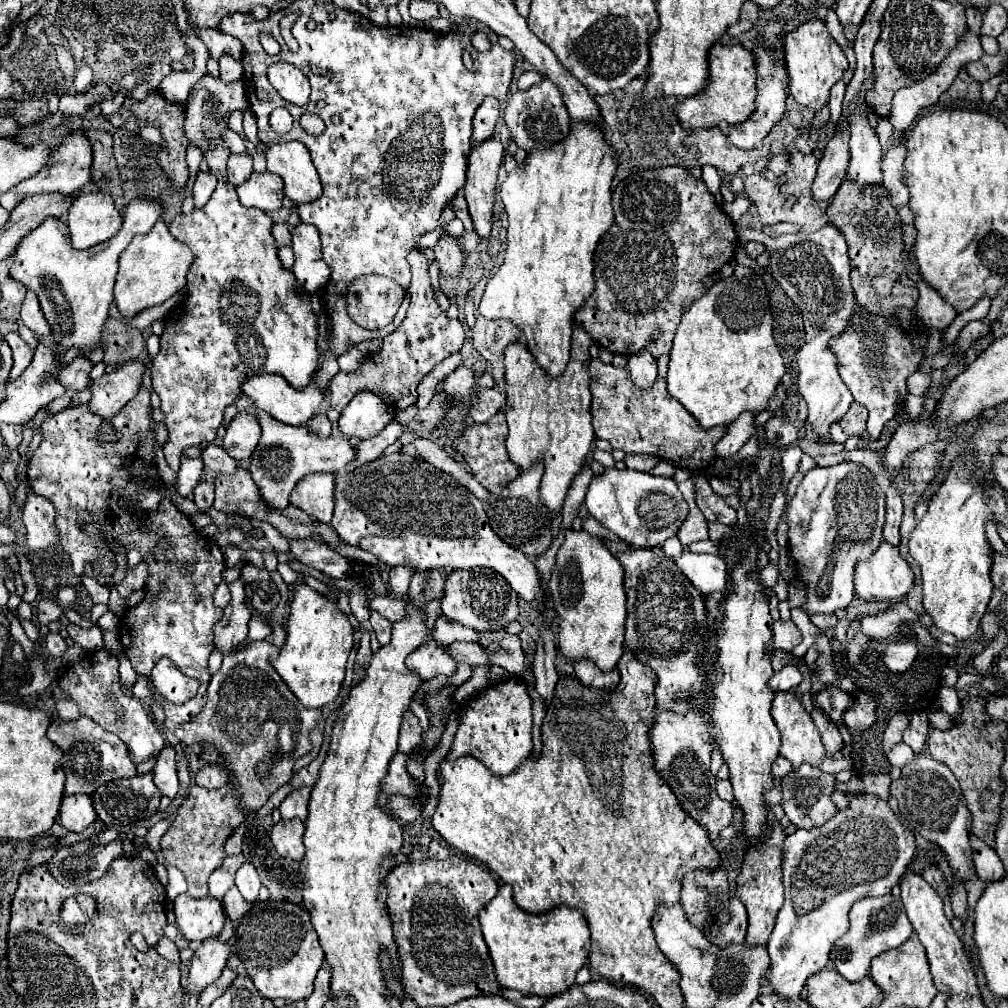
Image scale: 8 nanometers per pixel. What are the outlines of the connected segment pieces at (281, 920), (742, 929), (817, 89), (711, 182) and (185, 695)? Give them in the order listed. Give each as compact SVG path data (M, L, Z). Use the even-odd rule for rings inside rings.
M254 903L248 913L240 917L240 925L236 929L236 953L240 955L248 977L254 981L256 989L266 999L286 999L286 1001L300 1001L312 995L314 977L324 963L324 951L318 943L318 935L310 923L310 915L304 907L294 903Z
M732 897L726 903L726 909L732 915L730 923L726 923L726 925L712 925L710 929L706 929L706 935L712 939L712 943L720 943L720 945L744 943L744 939L746 939L746 927L748 927L746 907L740 903L740 899Z
M810 19L802 23L798 29L784 33L782 37L784 45L784 59L786 59L786 75L790 81L790 95L812 109L820 109L826 105L830 97L830 87L842 79L844 71L848 69L848 59L840 45L832 39L830 31L826 29L826 23L820 19Z
M711 165L703 166L701 178L708 187L709 191L714 195L716 203L722 206L723 197L720 193L721 178L717 169Z
M162 657L156 661L156 665L152 669L150 689L154 693L158 693L164 701L182 705L196 695L198 683L196 683L196 679L190 679L184 673L180 673L180 669L170 659Z

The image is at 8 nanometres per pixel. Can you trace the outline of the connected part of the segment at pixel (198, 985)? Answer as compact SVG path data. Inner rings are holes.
M208 939L194 951L194 957L190 961L190 975L188 975L188 985L186 985L186 997L190 995L200 995L204 987L214 983L222 969L226 967L226 961L230 957L230 945Z

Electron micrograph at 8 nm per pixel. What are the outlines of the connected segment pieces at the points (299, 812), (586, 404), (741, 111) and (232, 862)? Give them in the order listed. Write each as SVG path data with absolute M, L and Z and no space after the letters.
M300 787L294 789L282 803L280 803L280 813L282 819L300 819L304 821L308 815L308 799L310 799L310 787Z
M576 327L574 335L572 335L572 359L566 367L566 371L560 377L548 377L532 359L532 355L528 353L524 343L512 343L506 347L506 405L504 405L504 415L508 421L508 439L506 439L506 449L508 449L508 457L512 463L516 463L520 467L520 471L528 471L532 469L536 463L540 463L544 467L544 475L540 481L540 489L538 489L538 499L542 505L548 507L548 511L552 515L558 515L562 511L562 503L566 499L566 493L574 481L574 477L584 469L586 465L586 457L594 447L594 431L592 431L592 419L590 419L590 371L588 371L588 363L590 363L590 353L588 347L592 345L592 337L586 335L586 331L580 331Z
M716 43L710 49L708 59L710 69L710 87L700 95L688 97L686 101L676 105L676 115L684 129L698 127L716 127L720 123L738 125L748 119L756 109L756 59L754 53L740 43L722 45Z
M232 855L232 857L226 857L222 861L222 865L208 879L208 887L210 887L210 895L212 897L216 897L216 899L222 899L224 897L224 893L234 885L236 869L244 861L246 861L244 855Z

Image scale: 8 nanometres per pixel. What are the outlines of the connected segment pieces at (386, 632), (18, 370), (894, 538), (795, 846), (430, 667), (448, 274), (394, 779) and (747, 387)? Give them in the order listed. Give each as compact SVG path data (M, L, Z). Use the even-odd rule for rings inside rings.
M372 611L370 613L370 623L372 623L372 629L380 641L380 645L386 645L390 641L390 629L392 629L392 623L388 619L384 619L380 613Z
M8 333L6 341L8 341L8 345L12 349L12 355L14 355L14 365L12 365L8 381L14 381L14 379L18 379L24 373L24 369L32 361L34 353L32 353L32 349L24 343L24 339L18 333Z
M894 483L886 489L886 525L884 525L884 541L898 547L900 543L900 521L902 521L902 497Z
M848 793L848 799L850 807L838 811L832 821L824 823L824 827L816 827L816 831L794 831L784 839L782 867L786 901L778 911L778 921L768 941L768 953L772 961L768 971L768 985L782 1001L798 999L806 979L814 973L820 973L828 965L832 943L840 939L844 931L848 931L850 907L864 897L888 895L914 859L914 835L900 825L886 801L868 793Z
M428 641L420 645L410 657L408 657L408 667L416 671L424 681L432 679L434 675L452 675L458 667L454 655L448 651L446 645L438 641Z
M440 237L440 241L434 247L434 253L442 279L460 277L464 269L464 255L462 255L462 247L456 241L452 241L450 237Z
M396 753L390 769L388 769L388 779L384 779L384 787L382 791L388 795L406 795L406 797L420 797L420 795L430 795L430 787L424 781L414 779L408 769L406 769L406 761L408 761L410 753Z
M730 277L726 281L714 283L704 297L692 303L690 311L684 313L674 345L670 351L670 367L666 375L668 391L678 399L684 409L700 423L702 429L712 429L718 425L732 425L744 411L758 415L768 409L768 401L774 397L776 385L780 383L786 367L782 355L776 347L772 333L772 315L768 307L768 295L760 277L750 279Z

